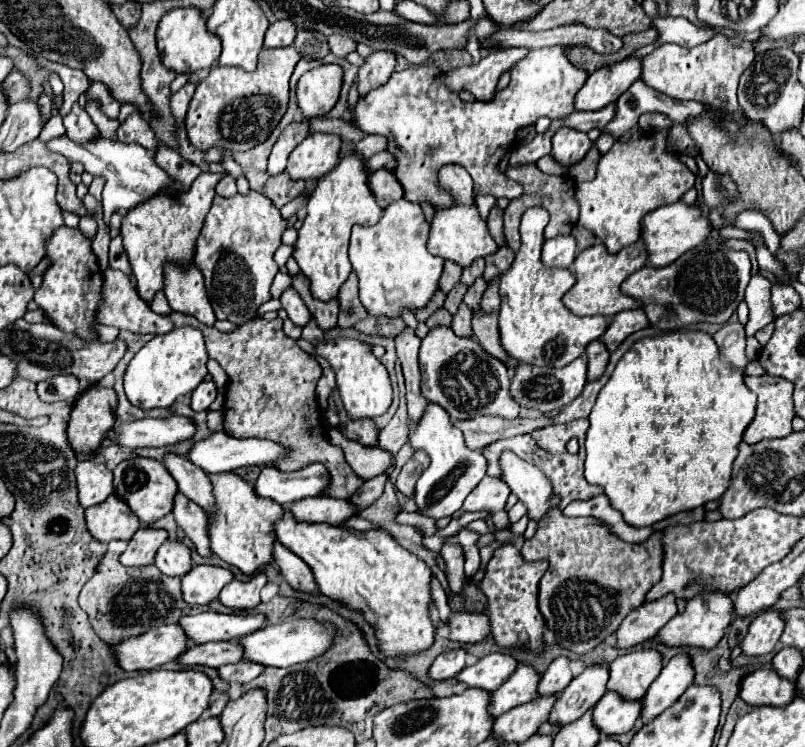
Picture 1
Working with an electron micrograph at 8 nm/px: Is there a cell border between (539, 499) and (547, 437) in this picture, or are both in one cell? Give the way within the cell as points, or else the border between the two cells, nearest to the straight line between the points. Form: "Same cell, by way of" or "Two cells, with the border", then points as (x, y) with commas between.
Two cells, with the border (503, 479), (500, 456), (506, 450), (511, 450), (522, 460), (536, 465), (542, 472), (545, 472), (545, 475), (552, 481), (553, 493)

